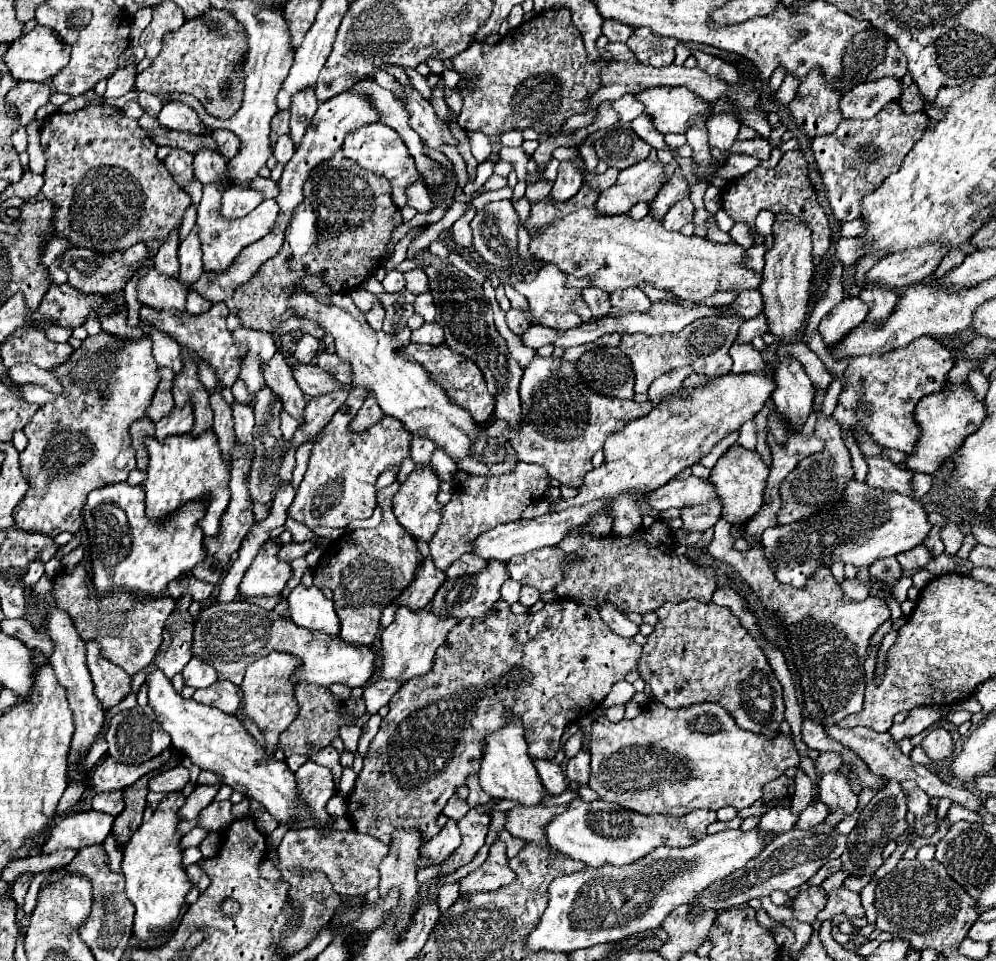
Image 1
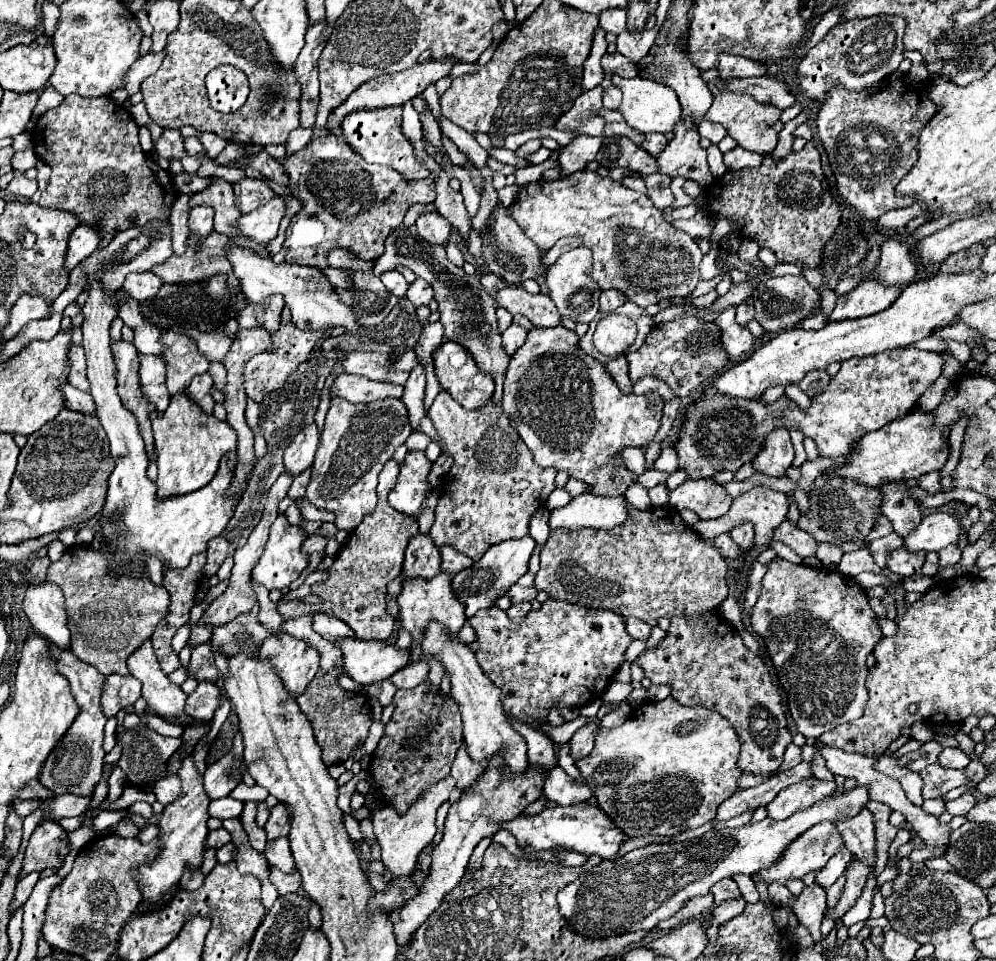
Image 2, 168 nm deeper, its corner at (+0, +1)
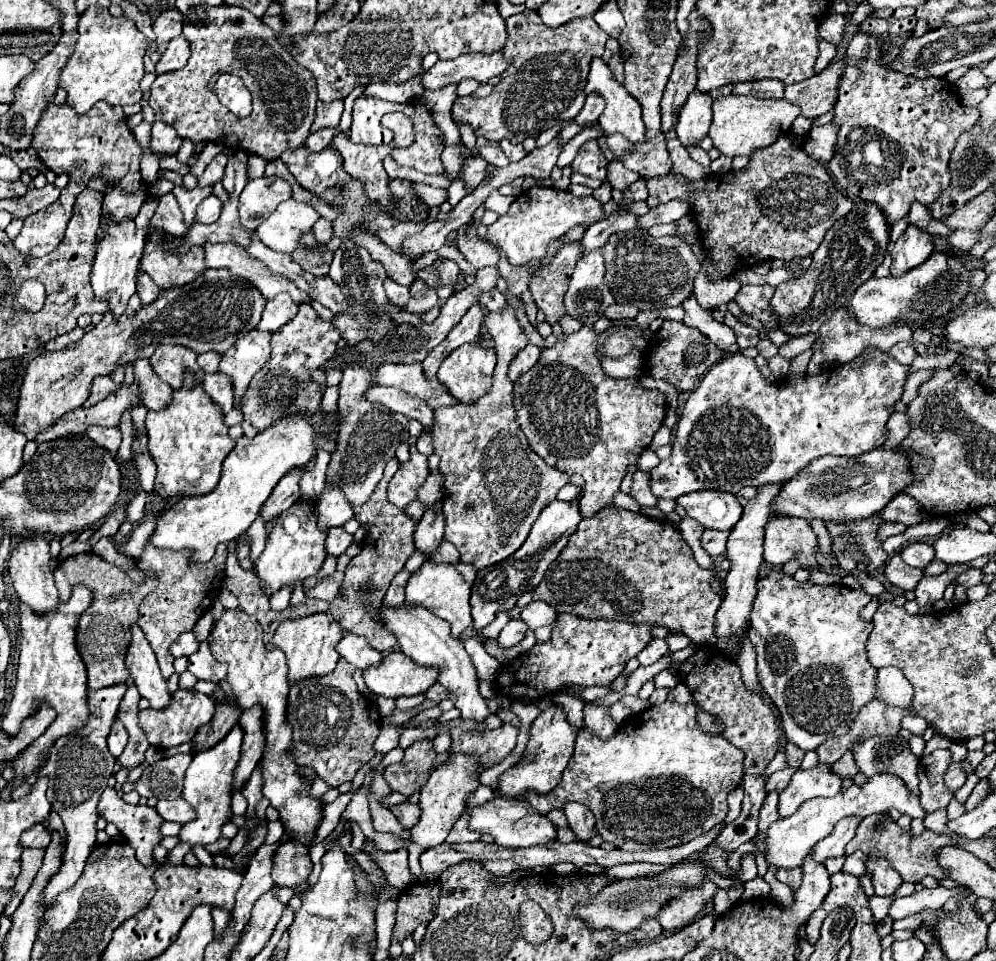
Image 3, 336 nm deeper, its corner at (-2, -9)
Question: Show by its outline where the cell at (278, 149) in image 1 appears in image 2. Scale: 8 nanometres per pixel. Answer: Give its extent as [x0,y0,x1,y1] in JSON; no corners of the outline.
[286,127,312,153]

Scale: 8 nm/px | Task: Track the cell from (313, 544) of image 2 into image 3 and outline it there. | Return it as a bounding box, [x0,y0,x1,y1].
[326,527,354,557]

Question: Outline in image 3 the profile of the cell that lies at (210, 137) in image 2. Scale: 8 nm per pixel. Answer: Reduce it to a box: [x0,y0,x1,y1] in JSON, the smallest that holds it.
[198,153,228,187]

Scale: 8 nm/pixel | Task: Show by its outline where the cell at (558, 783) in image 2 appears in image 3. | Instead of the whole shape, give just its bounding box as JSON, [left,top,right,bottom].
[562,801,594,841]

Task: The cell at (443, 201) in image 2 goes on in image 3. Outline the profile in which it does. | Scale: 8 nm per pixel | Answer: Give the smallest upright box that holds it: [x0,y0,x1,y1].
[456,225,498,269]

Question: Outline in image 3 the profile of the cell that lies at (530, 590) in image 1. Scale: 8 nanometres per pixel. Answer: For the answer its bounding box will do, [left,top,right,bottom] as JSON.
[498,619,528,647]

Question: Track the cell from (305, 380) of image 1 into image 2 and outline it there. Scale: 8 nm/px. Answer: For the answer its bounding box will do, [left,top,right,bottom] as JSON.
[332,373,404,403]

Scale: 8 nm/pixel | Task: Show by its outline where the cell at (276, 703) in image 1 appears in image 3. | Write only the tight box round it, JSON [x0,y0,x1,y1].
[268,613,344,685]

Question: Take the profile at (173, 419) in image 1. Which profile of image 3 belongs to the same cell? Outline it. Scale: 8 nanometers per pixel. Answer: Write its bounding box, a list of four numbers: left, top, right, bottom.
[202,373,232,413]

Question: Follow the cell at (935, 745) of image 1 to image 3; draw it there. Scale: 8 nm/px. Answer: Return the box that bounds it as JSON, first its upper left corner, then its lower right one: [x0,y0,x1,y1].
[944,763,966,791]

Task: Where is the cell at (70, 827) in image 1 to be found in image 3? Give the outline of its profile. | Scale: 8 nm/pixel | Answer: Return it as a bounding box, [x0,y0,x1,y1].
[4,847,44,915]

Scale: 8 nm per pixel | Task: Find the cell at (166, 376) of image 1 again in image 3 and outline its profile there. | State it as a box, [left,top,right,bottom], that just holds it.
[134,359,172,411]

